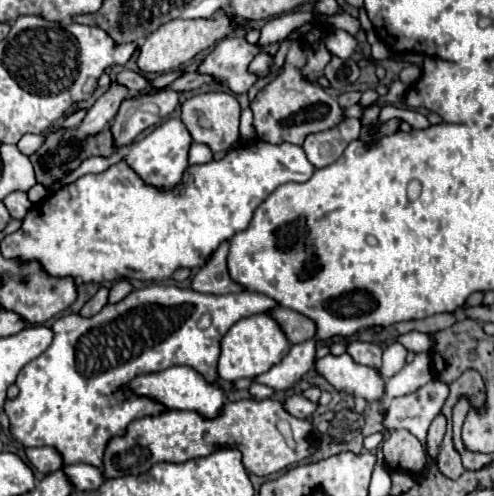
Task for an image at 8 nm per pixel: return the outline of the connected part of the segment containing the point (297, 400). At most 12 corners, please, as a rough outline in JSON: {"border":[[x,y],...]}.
{"border":[[298,394],[282,402],[284,410],[296,418],[310,418],[314,402]]}

